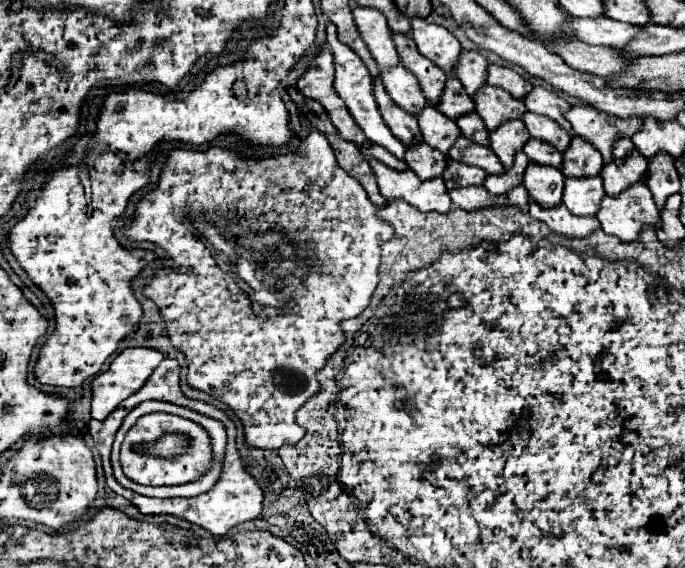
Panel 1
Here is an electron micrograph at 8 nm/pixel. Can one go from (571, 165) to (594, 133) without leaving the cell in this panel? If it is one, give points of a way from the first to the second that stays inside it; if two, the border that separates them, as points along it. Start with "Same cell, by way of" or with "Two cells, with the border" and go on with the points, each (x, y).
Two cells, with the border (575, 135), (581, 136), (584, 140), (590, 142), (602, 154), (605, 163)

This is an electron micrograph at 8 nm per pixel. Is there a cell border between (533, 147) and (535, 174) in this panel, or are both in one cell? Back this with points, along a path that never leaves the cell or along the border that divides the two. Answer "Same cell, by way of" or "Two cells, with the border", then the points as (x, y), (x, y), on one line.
Two cells, with the border (531, 161), (537, 162), (541, 165), (555, 166), (556, 168), (561, 169)

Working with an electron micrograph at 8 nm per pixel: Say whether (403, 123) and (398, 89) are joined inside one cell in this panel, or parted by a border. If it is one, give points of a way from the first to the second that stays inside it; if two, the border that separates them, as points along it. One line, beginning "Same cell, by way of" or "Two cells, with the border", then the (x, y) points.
Two cells, with the border (379, 77), (382, 79), (382, 84), (390, 98), (402, 110), (416, 116)

